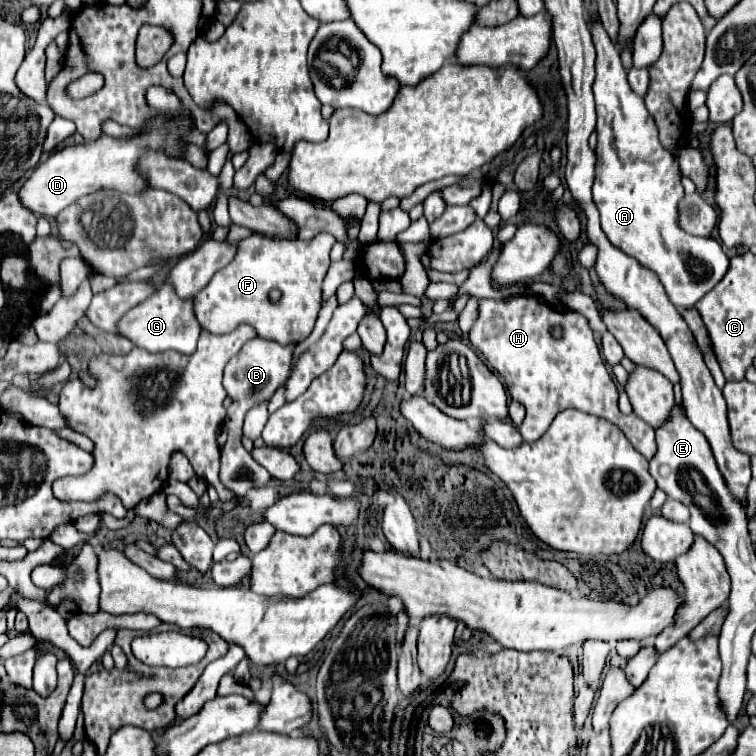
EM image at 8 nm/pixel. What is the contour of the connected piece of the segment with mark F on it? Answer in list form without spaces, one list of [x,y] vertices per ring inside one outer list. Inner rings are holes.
[[[251,234],[249,238],[241,240],[237,244],[237,254],[227,268],[219,270],[211,282],[197,294],[197,300],[193,300],[195,316],[203,330],[209,330],[213,334],[227,334],[235,330],[239,324],[249,324],[255,328],[259,338],[275,340],[277,344],[297,344],[305,340],[317,320],[317,314],[323,306],[323,276],[329,268],[329,250],[335,244],[335,238],[331,234],[319,234],[313,240],[271,240],[263,234]],[[279,288],[283,296],[273,302],[269,298],[269,290]]]

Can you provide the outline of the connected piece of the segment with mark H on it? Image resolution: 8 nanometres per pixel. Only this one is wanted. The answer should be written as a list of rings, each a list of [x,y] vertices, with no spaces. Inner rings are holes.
[[[521,296],[511,300],[479,299],[479,316],[468,334],[468,340],[477,348],[489,366],[503,376],[511,400],[521,402],[527,410],[523,424],[519,426],[525,442],[539,440],[553,418],[565,408],[577,408],[587,414],[601,416],[623,430],[627,440],[647,460],[655,454],[655,432],[647,428],[643,420],[623,416],[617,406],[617,388],[601,360],[593,332],[587,326],[587,318],[581,314],[557,314],[547,306],[543,298]],[[489,318],[493,324],[483,326],[481,320]],[[553,328],[561,328],[561,338],[553,336]]]

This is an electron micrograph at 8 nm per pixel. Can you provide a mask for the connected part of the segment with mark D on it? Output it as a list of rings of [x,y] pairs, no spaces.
[[[179,118],[177,124],[167,124],[167,120],[153,120],[147,124],[151,132],[147,132],[141,138],[129,138],[139,136],[143,130],[141,128],[130,128],[120,125],[112,120],[107,120],[102,125],[103,133],[115,138],[127,138],[127,140],[115,140],[109,136],[99,136],[97,140],[91,142],[75,141],[74,134],[64,141],[64,147],[41,162],[33,174],[25,180],[23,188],[19,188],[17,196],[23,208],[39,214],[39,216],[57,216],[65,206],[75,202],[77,198],[91,194],[101,188],[111,188],[119,192],[141,192],[147,188],[145,180],[135,172],[137,158],[143,150],[149,148],[163,148],[171,156],[181,156],[181,144],[177,142],[179,134],[191,128],[191,120]]]

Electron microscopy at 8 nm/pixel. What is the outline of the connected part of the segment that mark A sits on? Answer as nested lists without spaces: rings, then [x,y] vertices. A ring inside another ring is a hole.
[[[589,22],[589,30],[596,50],[593,92],[599,134],[593,200],[601,214],[601,228],[613,246],[657,272],[677,308],[693,308],[725,276],[729,258],[717,240],[689,236],[677,226],[677,202],[683,198],[679,168],[661,146],[643,98],[631,92],[619,50],[611,44],[603,24]]]

